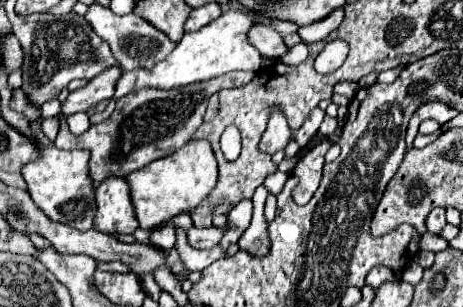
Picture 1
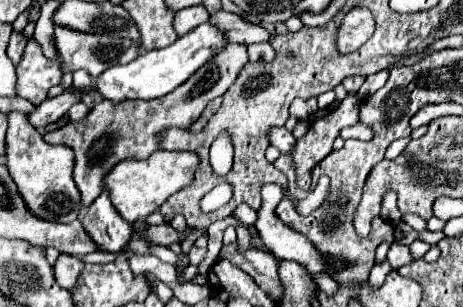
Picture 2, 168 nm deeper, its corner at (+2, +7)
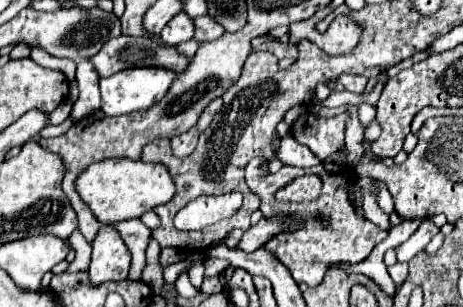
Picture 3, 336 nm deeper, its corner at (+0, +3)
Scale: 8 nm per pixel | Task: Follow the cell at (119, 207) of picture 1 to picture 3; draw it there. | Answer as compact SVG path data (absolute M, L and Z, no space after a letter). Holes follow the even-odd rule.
M103 224L93 244L89 282L93 286L99 286L109 280L125 280L129 274L129 264L131 252L127 252L127 246L123 244L123 240L119 240L115 228Z

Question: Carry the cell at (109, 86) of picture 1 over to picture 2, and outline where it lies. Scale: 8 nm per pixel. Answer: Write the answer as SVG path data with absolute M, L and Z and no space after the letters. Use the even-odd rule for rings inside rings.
M65 88L63 94L55 96L55 98L47 98L43 104L37 106L37 110L33 114L29 114L29 122L35 128L45 128L51 122L57 122L73 104L81 102L83 92L73 90L73 88Z

